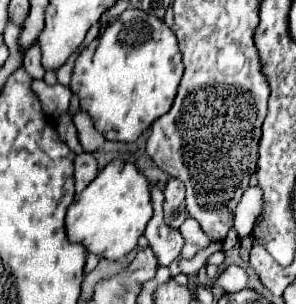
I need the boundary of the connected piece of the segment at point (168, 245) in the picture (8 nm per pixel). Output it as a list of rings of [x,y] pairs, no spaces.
[[[154,185],[151,187],[150,193],[153,217],[145,229],[145,237],[149,241],[149,247],[155,251],[159,265],[169,265],[171,261],[175,261],[181,255],[185,239],[179,229],[173,229],[163,221],[163,191]]]

